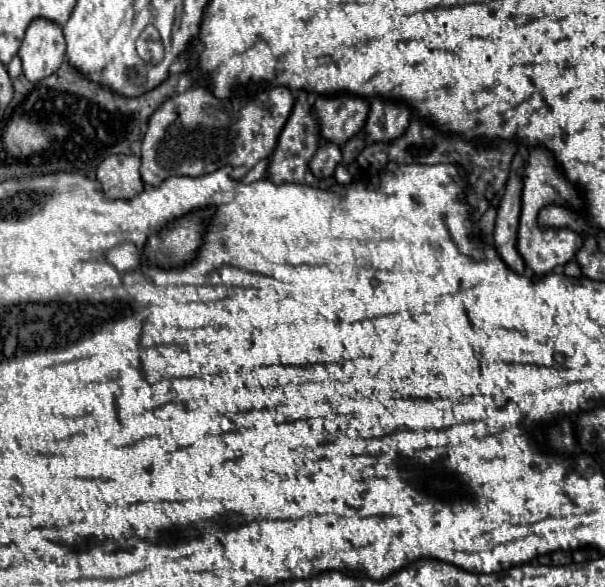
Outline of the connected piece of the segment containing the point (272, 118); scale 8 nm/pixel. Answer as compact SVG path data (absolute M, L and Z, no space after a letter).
M198 81L184 93L166 99L150 117L142 139L142 179L156 187L170 175L204 175L222 165L232 165L232 177L242 179L260 159L272 155L292 107L294 93L282 85L272 89L240 87L228 99L218 99L210 83Z

